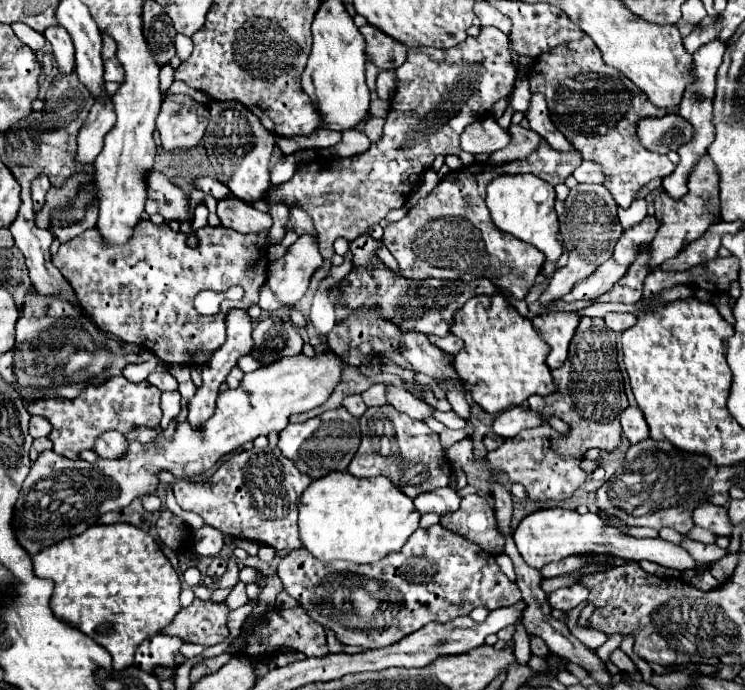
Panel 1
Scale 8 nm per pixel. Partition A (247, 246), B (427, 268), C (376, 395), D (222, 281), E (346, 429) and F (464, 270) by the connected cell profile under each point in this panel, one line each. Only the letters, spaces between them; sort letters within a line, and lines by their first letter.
A D
B F
C
E

